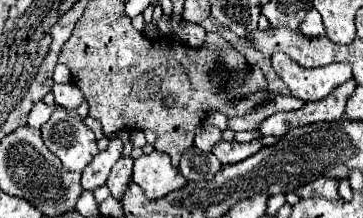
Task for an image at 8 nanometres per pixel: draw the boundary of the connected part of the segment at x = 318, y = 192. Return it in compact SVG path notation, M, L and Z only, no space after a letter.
M320 177L320 179L316 179L314 183L308 183L308 185L304 185L304 187L298 187L298 189L296 189L296 195L300 195L302 199L304 199L304 197L340 199L340 195L338 195L338 181Z

